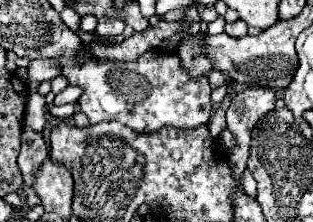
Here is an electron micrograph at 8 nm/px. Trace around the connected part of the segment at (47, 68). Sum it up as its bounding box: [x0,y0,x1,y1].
[27,60,59,82]

